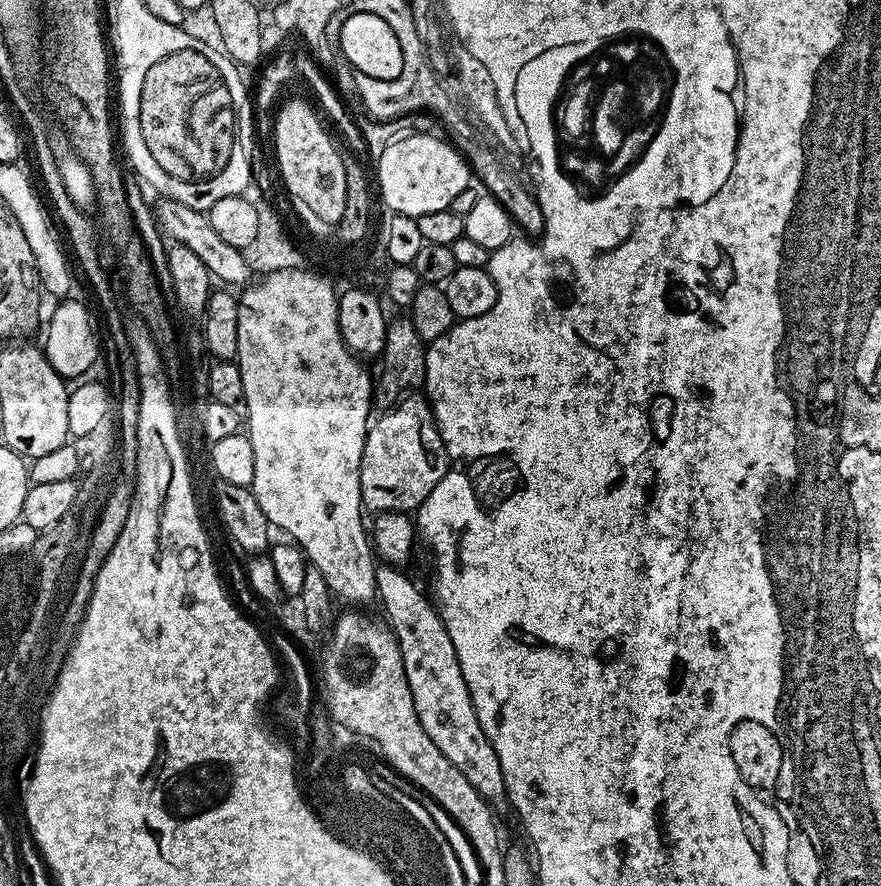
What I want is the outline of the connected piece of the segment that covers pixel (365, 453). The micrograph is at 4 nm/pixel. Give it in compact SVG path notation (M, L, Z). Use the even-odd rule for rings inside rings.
M408 394L399 404L379 415L371 421L362 450L361 505L372 514L415 513L450 467L448 450L432 417L432 406L423 395Z

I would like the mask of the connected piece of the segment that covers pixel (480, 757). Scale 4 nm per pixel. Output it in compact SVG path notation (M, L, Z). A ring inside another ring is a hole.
M377 563L376 593L387 616L386 622L398 642L403 670L406 672L420 725L442 754L445 754L482 794L496 815L503 816L508 812L510 814L511 800L508 797L501 763L498 762L498 756L486 738L481 723L478 722L469 686L462 678L462 670L458 666L458 658L449 632L441 622L435 605L430 600L428 602L417 586L401 572L401 569L393 565Z

